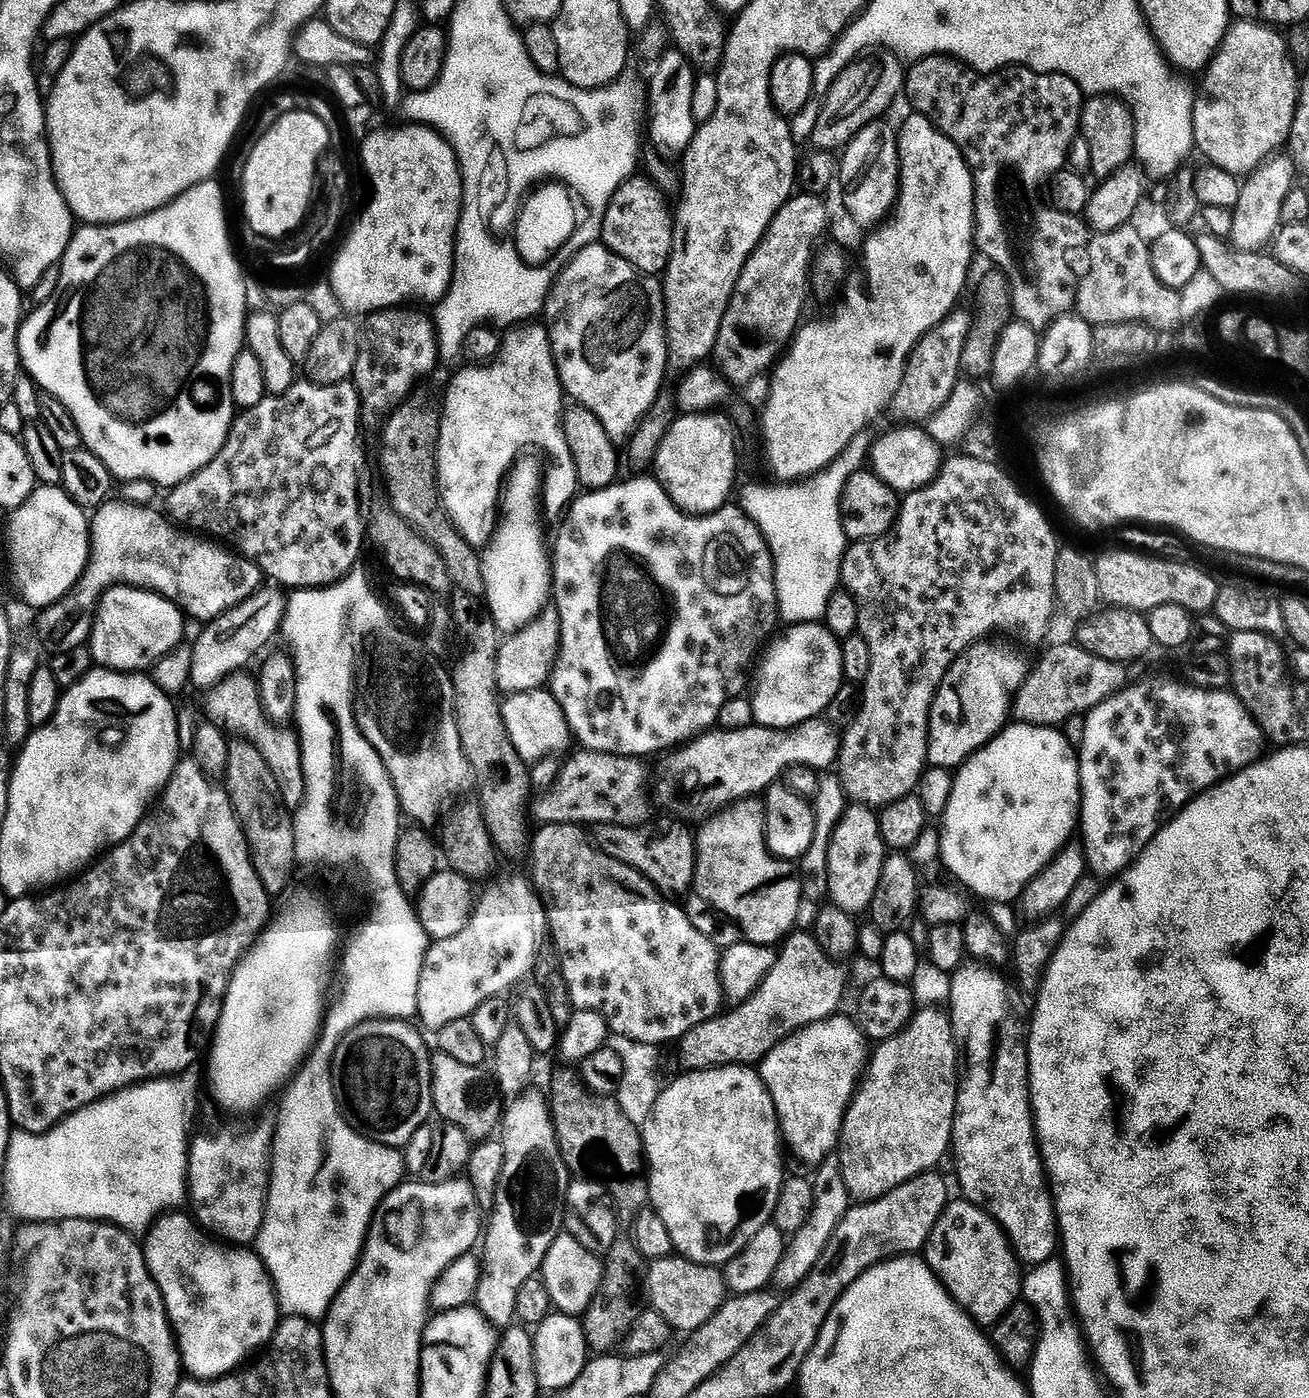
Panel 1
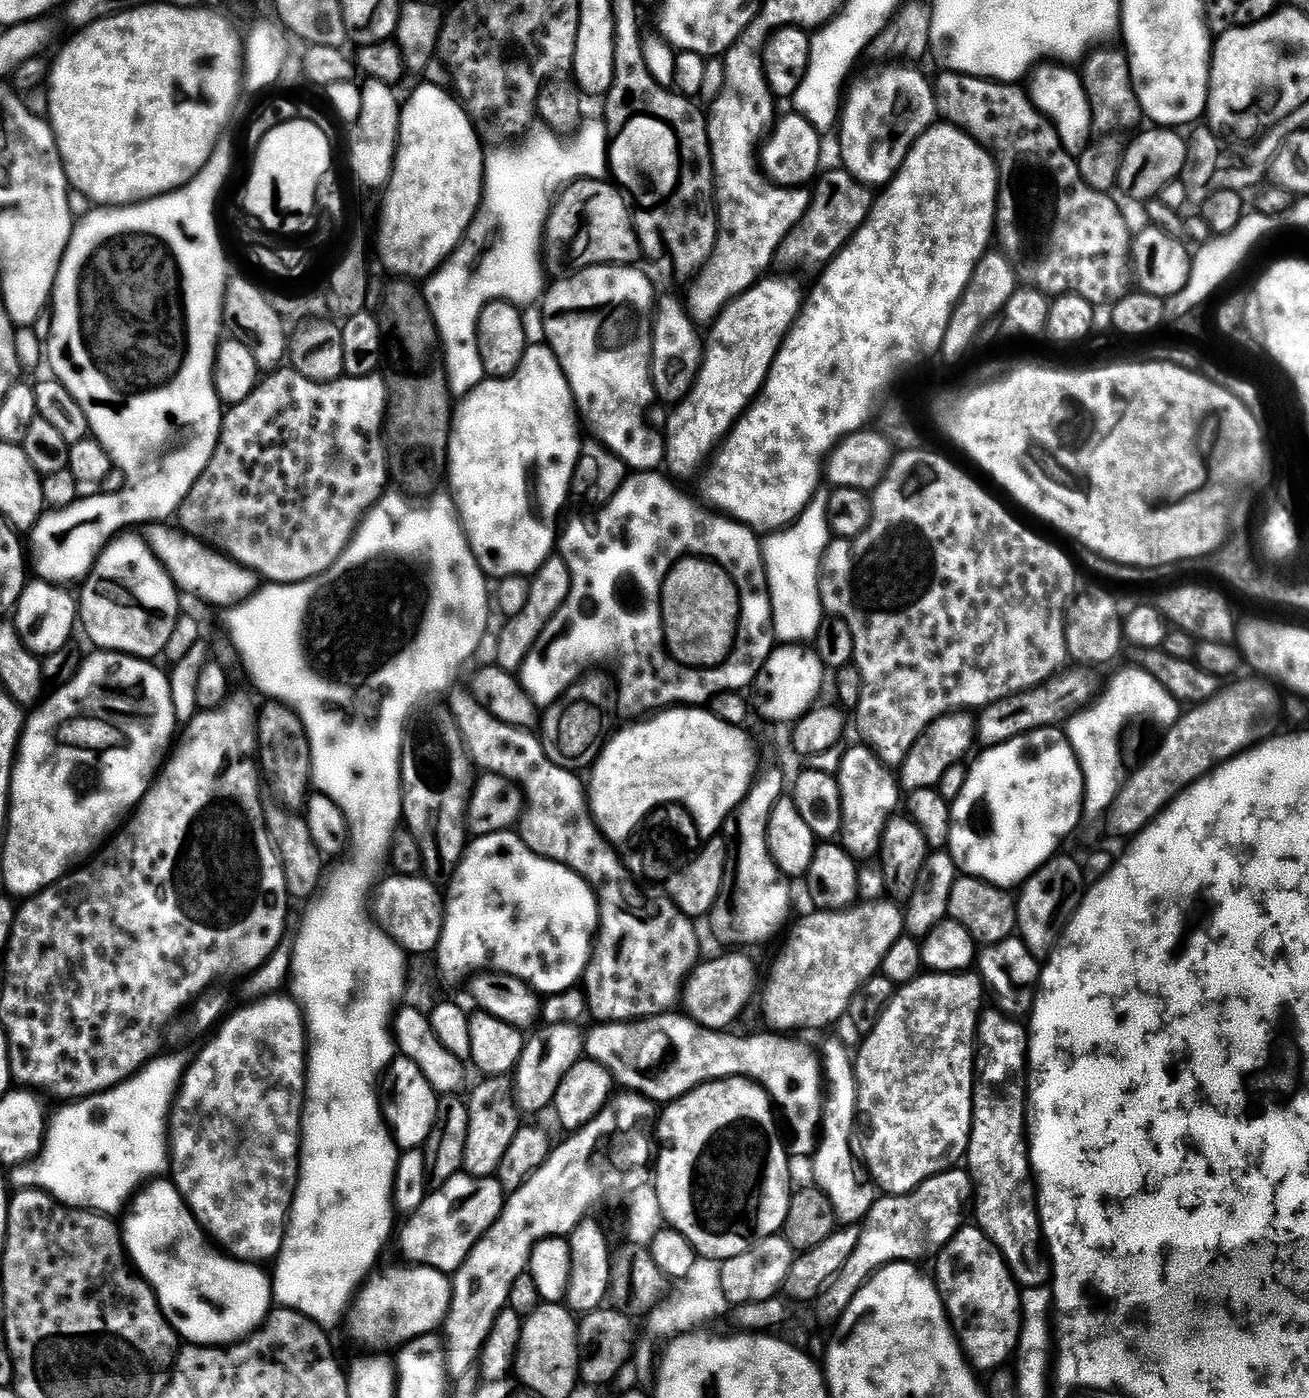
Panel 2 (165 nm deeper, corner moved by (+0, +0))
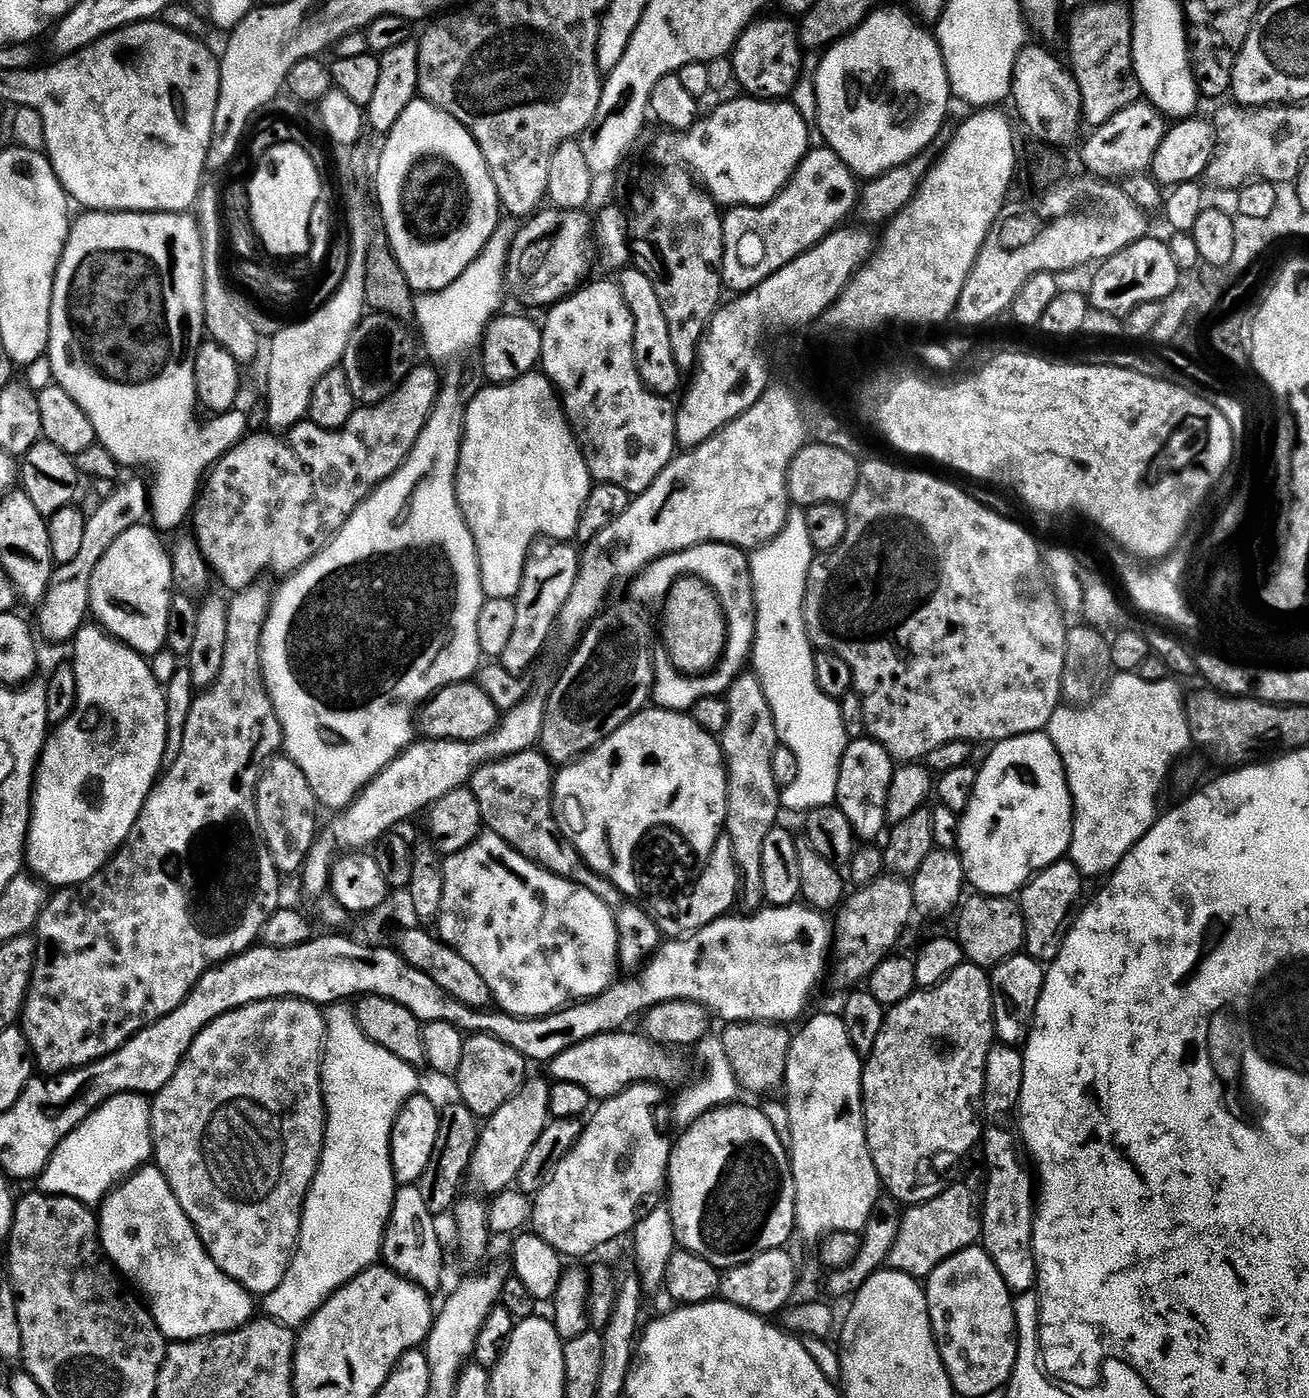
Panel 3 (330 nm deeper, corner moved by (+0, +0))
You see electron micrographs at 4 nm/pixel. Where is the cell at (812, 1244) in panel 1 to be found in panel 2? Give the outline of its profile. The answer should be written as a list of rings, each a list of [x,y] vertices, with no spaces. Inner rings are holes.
[[[832,1040],[822,1048],[822,1064],[827,1080],[826,1099],[822,1113],[822,1135],[816,1148],[816,1157],[812,1160],[812,1176],[815,1187],[828,1196],[835,1212],[835,1219],[840,1222],[860,1222],[867,1216],[878,1198],[878,1188],[871,1179],[862,1175],[858,1167],[858,1156],[852,1153],[852,1131],[858,1128],[858,1090],[856,1089],[856,1070],[853,1057],[839,1044]]]

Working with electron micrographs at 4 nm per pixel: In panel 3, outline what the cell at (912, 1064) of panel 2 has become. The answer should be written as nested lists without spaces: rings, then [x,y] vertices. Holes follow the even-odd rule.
[[[961,962],[948,976],[935,986],[924,986],[908,995],[904,1000],[891,1005],[887,1009],[884,1025],[878,1034],[878,1042],[874,1042],[871,1052],[864,1060],[864,1129],[868,1139],[868,1149],[874,1158],[874,1166],[878,1170],[881,1181],[888,1184],[897,1193],[912,1192],[915,1188],[924,1188],[935,1182],[939,1176],[944,1176],[964,1155],[972,1143],[977,1143],[976,1112],[981,1111],[984,1098],[984,1075],[986,1062],[994,1041],[998,1036],[998,1029],[994,1019],[994,993],[992,982],[987,971],[983,972],[981,965],[976,962]]]

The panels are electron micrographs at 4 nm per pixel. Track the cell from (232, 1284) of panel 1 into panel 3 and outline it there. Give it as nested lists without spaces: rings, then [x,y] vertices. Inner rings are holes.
[[[141,1166],[123,1183],[113,1187],[99,1205],[98,1219],[100,1243],[105,1257],[111,1261],[121,1277],[129,1281],[132,1279],[141,1288],[139,1291],[153,1318],[156,1319],[161,1334],[169,1341],[196,1340],[199,1336],[214,1336],[218,1332],[231,1332],[233,1328],[239,1328],[241,1324],[246,1324],[253,1319],[253,1293],[237,1280],[229,1278],[212,1261],[210,1254],[204,1249],[200,1236],[194,1230],[190,1218],[186,1218],[182,1206],[178,1206],[178,1198],[174,1198],[159,1168]]]

